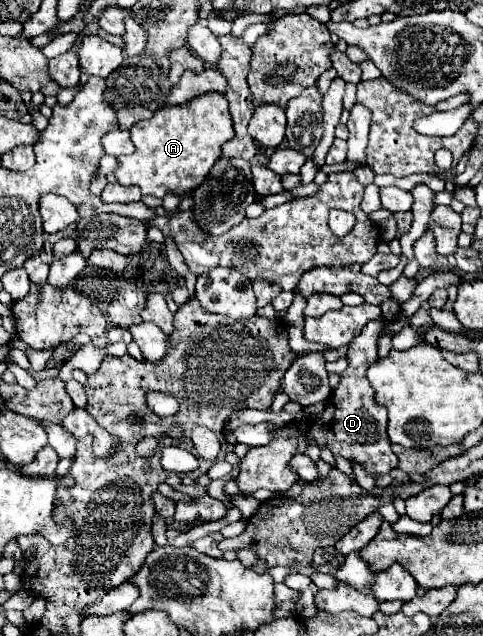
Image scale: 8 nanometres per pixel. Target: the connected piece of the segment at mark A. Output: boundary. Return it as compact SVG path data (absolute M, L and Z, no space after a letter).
M210 91L188 103L158 109L154 117L134 123L130 137L136 151L118 159L120 167L114 171L118 183L138 185L144 195L164 197L170 191L186 195L206 179L212 165L220 159L222 145L234 139L234 127L226 97L218 91Z

